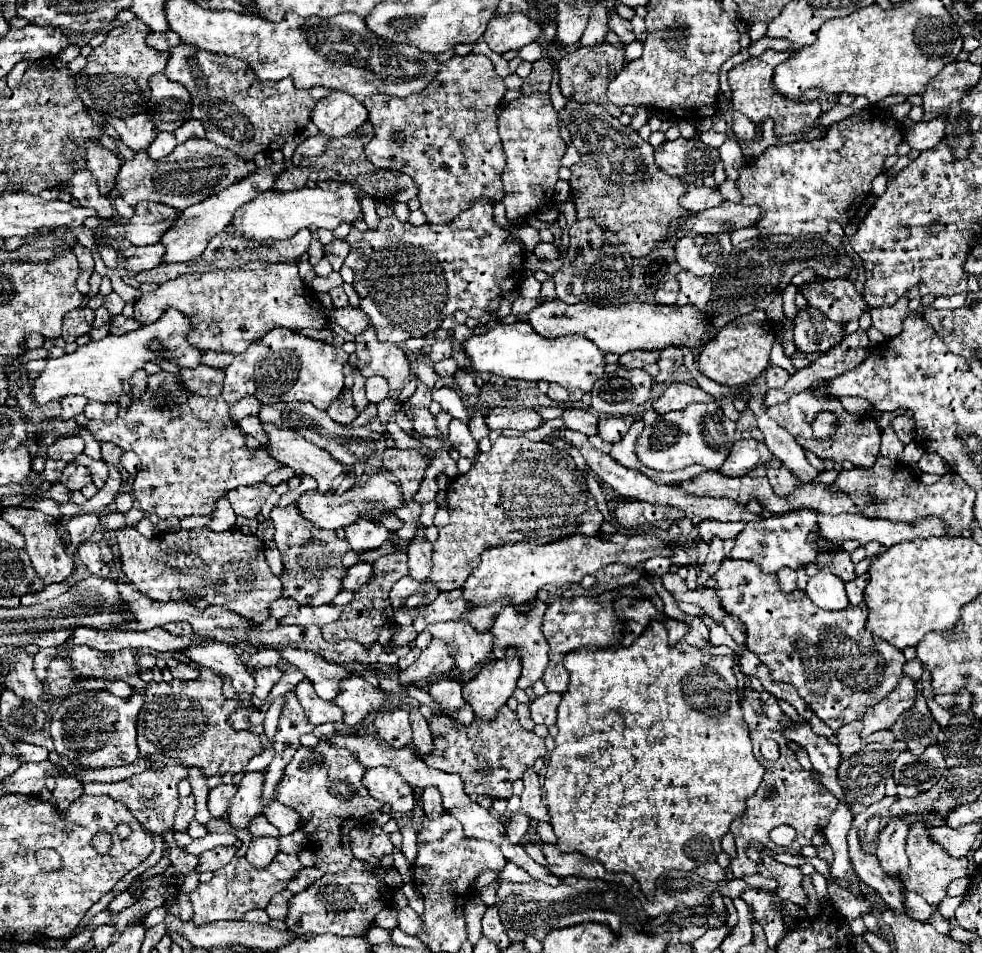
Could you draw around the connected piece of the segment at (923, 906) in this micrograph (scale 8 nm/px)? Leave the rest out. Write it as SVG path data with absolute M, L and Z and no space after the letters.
M905 890L905 904L909 904L907 908L909 908L909 916L913 916L913 918L917 918L917 920L929 920L929 916L931 916L931 906L919 896L919 894L915 894L915 892L909 892L909 890Z

